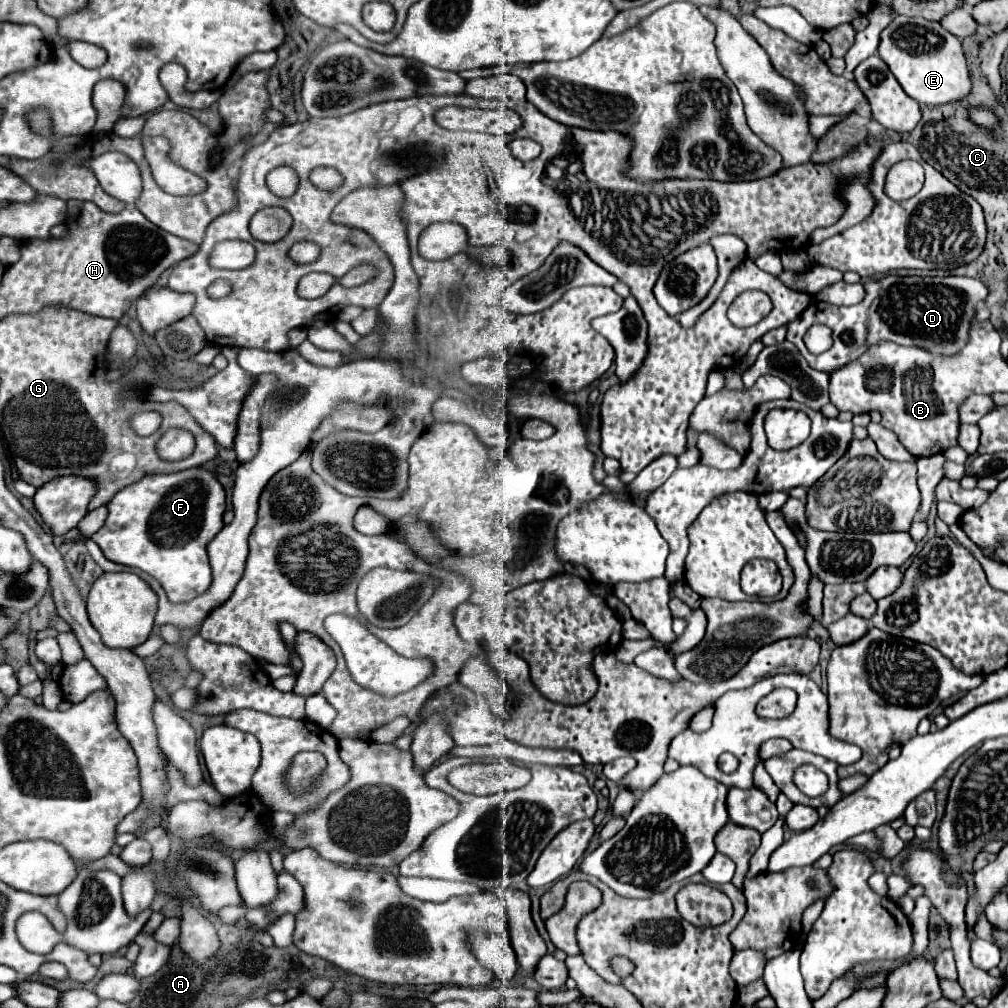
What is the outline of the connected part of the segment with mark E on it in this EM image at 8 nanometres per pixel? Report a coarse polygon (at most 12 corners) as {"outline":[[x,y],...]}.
{"outline":[[897,16],[879,56],[921,106],[969,96],[961,40]]}

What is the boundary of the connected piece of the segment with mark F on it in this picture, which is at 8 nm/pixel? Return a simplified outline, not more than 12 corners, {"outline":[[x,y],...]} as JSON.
{"outline":[[203,468],[149,474],[107,504],[105,558],[169,602],[211,584],[225,490]]}

